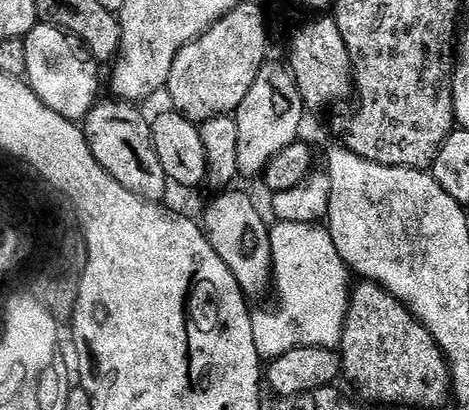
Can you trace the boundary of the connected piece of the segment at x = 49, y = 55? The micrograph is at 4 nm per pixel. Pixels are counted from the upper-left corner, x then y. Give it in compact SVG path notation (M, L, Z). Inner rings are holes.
M37 22L36 28L29 35L25 35L22 42L26 59L26 82L32 92L62 117L73 121L87 119L89 111L97 102L96 94L100 91L97 64L87 54L82 53L73 36L67 31L61 31L59 27L53 27L51 23Z

